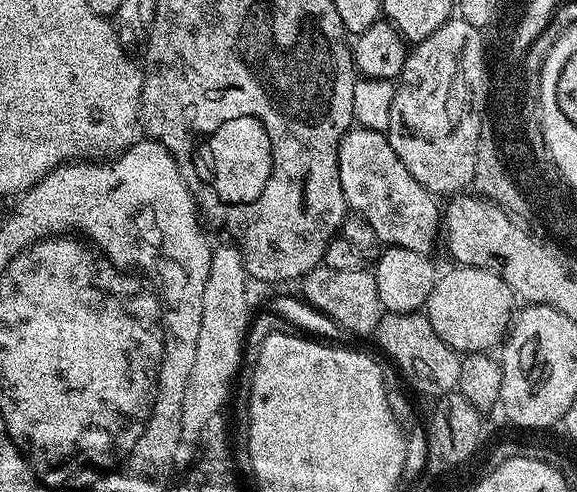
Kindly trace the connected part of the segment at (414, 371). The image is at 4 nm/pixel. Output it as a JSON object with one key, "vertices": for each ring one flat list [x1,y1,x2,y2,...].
{"vertices":[[384,313,373,338,374,341,379,341,380,348,399,365,402,377,407,382,415,378,417,387,441,394,450,394,456,389,461,373,460,355,449,344,445,344,437,332,433,332,433,324,429,324,426,313]]}

